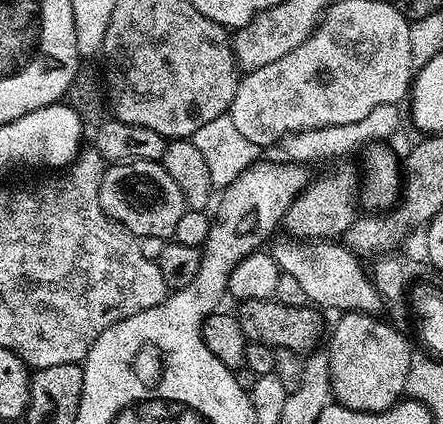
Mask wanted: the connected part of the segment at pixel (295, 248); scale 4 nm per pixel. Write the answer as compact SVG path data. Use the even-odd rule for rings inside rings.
M281 235L281 240L273 239L270 244L272 257L276 259L276 265L280 267L281 273L290 278L294 278L306 294L308 302L311 302L317 309L333 308L333 313L343 314L345 312L370 312L379 313L382 308L382 297L378 289L370 279L366 268L360 264L361 261L350 251L345 248L343 243L333 242L331 240L293 240L291 236Z

